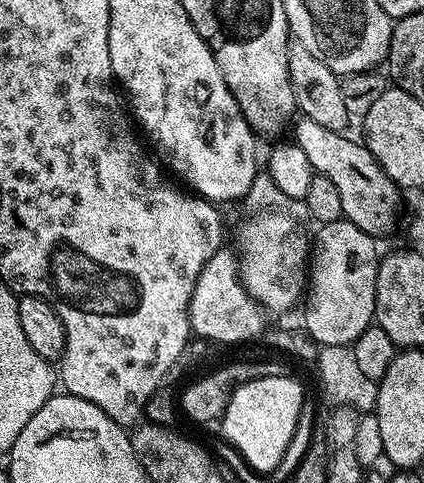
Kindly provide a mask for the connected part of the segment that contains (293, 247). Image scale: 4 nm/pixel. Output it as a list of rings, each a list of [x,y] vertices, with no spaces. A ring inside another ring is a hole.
[[[265,212],[254,220],[249,220],[237,232],[237,244],[241,247],[239,256],[239,279],[250,299],[257,302],[266,313],[289,312],[302,299],[307,288],[307,265],[311,260],[311,236],[300,228],[298,217],[284,216],[281,212]]]

